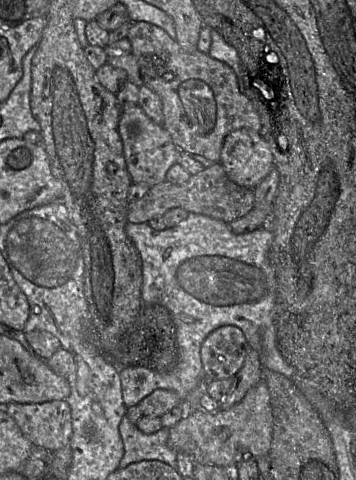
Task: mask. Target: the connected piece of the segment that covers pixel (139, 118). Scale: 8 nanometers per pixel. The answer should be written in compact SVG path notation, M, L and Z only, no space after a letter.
M122 104L118 131L123 142L127 169L133 182L154 186L166 181L169 168L178 163L181 150L163 125L153 122L138 104Z

